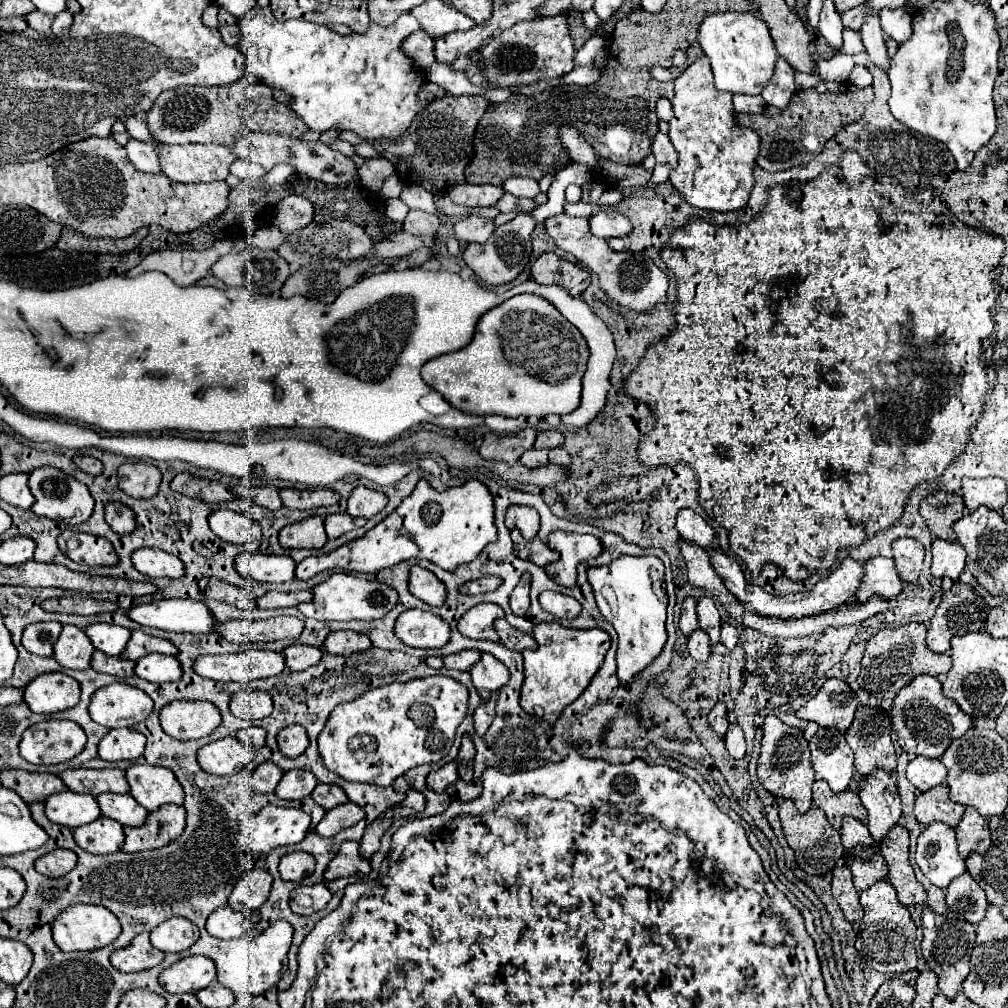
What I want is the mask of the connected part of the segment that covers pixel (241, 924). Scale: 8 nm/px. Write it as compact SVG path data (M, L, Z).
M222 906L214 910L206 922L206 930L214 938L224 938L224 940L242 936L250 926L252 926L252 914L246 916L242 912L232 910L230 906Z

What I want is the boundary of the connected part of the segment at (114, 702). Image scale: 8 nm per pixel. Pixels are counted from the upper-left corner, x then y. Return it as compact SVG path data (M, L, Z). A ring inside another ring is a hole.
M114 682L94 692L88 712L106 728L130 728L152 712L152 698L134 686Z

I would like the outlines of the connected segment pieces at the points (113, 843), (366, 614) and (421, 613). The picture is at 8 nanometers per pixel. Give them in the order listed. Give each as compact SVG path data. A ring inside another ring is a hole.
M100 816L98 820L86 826L74 828L72 836L76 844L90 854L110 854L120 850L124 840L124 830L122 824L118 824L116 820Z
M346 572L332 574L330 578L326 578L318 586L314 586L312 594L314 594L312 602L298 604L298 610L306 618L324 620L324 622L330 622L330 620L342 620L342 622L348 622L348 620L376 620L376 618L386 616L386 612L390 612L398 602L398 594L390 586L386 586L378 580L358 578L358 576L352 576L352 574L346 574Z
M404 610L394 626L396 636L412 648L440 648L450 640L450 626L426 610Z

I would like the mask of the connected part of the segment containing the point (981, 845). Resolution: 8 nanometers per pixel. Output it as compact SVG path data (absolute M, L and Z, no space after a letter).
M966 808L960 824L954 828L956 840L958 840L958 854L962 858L968 858L970 854L984 854L990 846L990 830L988 820L982 818L974 808Z

